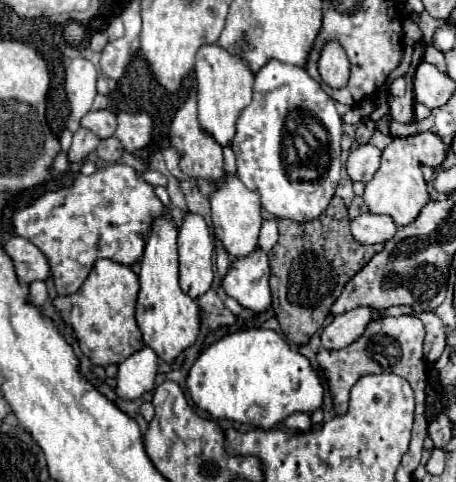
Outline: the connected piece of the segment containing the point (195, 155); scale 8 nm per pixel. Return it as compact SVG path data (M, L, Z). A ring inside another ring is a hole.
M191 89L185 103L177 109L177 113L175 113L173 121L171 121L169 141L181 155L179 167L181 167L183 173L187 173L189 177L195 177L195 179L209 179L209 181L219 181L219 177L223 177L225 171L223 171L221 145L209 133L205 133L201 129L201 123L197 119L197 89Z

